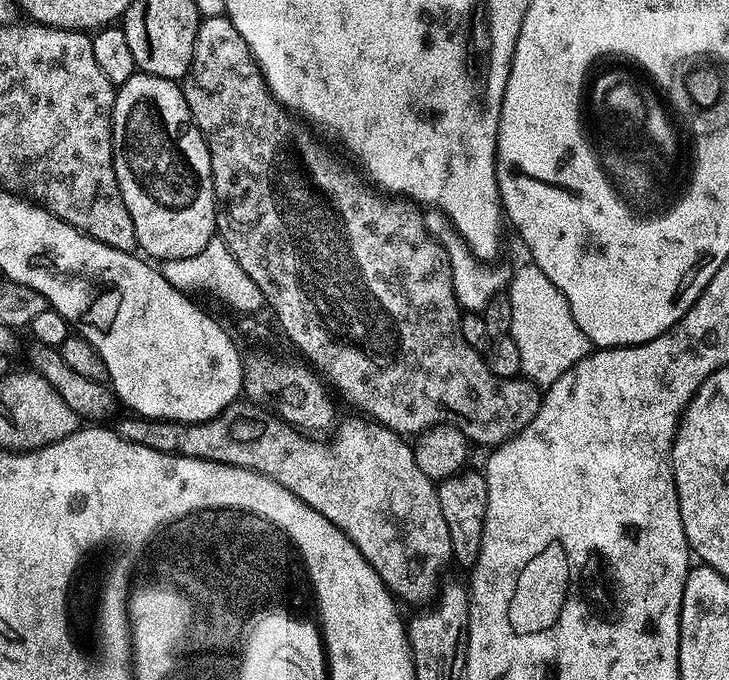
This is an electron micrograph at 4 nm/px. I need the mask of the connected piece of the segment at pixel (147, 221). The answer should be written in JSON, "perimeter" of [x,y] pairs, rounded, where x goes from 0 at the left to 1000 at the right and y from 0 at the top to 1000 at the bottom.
{"perimeter":[[[188,104],[160,128],[154,163],[154,237],[167,279],[167,297],[173,297],[178,321],[184,321],[187,356],[199,378],[214,385],[261,379],[261,374],[272,374],[272,368],[298,346],[299,296],[291,278],[288,221],[261,168],[251,128],[243,119]]]}

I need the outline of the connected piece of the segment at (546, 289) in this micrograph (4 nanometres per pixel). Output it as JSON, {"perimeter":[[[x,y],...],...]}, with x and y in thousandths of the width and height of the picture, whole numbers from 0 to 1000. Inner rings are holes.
{"perimeter":[[[720,385],[700,406],[694,434],[704,469],[700,493],[705,509],[711,509],[713,544],[731,565],[750,568],[760,563],[771,556],[771,550],[776,550],[776,544],[782,544],[782,538],[813,516],[812,501],[804,497],[804,491],[798,491],[798,479],[787,474],[787,462],[782,462],[782,450],[771,426],[765,426],[765,421],[760,421],[760,415],[743,403],[737,388]]]}

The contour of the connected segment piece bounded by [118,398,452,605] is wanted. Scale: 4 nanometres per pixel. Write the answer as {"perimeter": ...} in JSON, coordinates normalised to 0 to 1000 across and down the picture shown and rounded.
{"perimeter":[[[331,585],[305,603],[305,609],[270,624],[252,624],[244,618],[207,618],[181,609],[174,613],[177,618],[162,625],[162,634],[167,646],[189,656],[206,656],[206,662],[246,666],[322,688],[343,688],[372,701],[472,781],[545,884],[586,890],[605,863],[604,846],[620,824],[620,804],[617,779],[612,779],[612,762],[606,762],[606,744],[601,744],[599,713],[584,697],[579,697],[579,691],[573,691],[565,653],[554,649],[558,646],[550,637],[527,624],[517,624],[509,615],[468,616],[451,647],[432,647],[428,643],[432,640],[418,638],[405,625],[392,622],[377,604],[368,601],[366,606],[362,600],[366,599],[361,593]]]}

